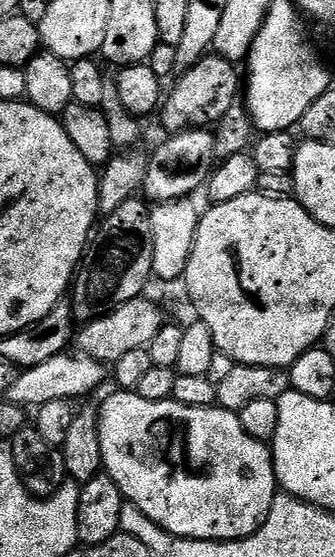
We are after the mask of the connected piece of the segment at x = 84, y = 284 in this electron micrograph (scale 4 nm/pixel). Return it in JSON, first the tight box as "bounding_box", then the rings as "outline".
{"bounding_box":[70,197,154,324],"outline":[[[140,197],[122,201],[118,209],[103,216],[91,236],[90,246],[78,268],[79,274],[70,288],[73,320],[81,324],[92,323],[126,305],[126,301],[134,301],[145,294],[144,286],[148,279],[153,278],[154,229],[150,229],[151,216],[149,204]]]}

